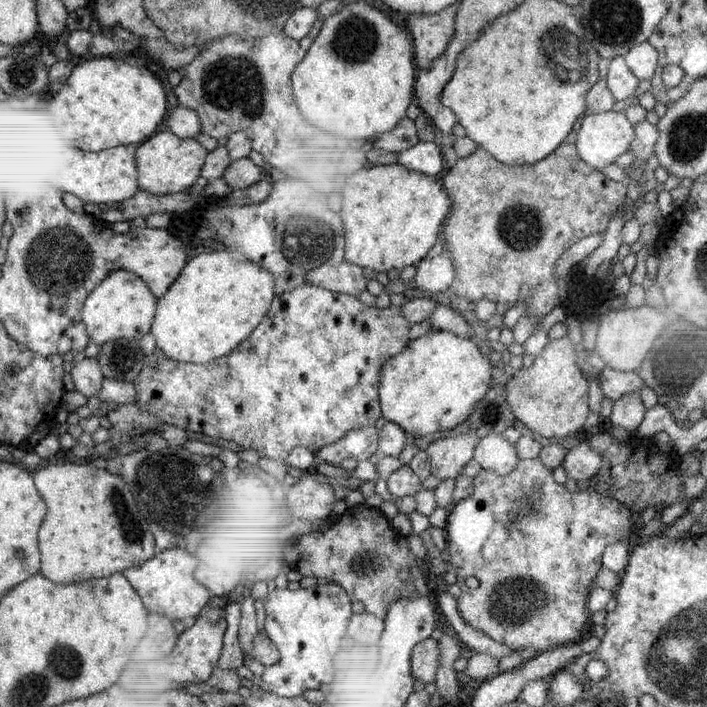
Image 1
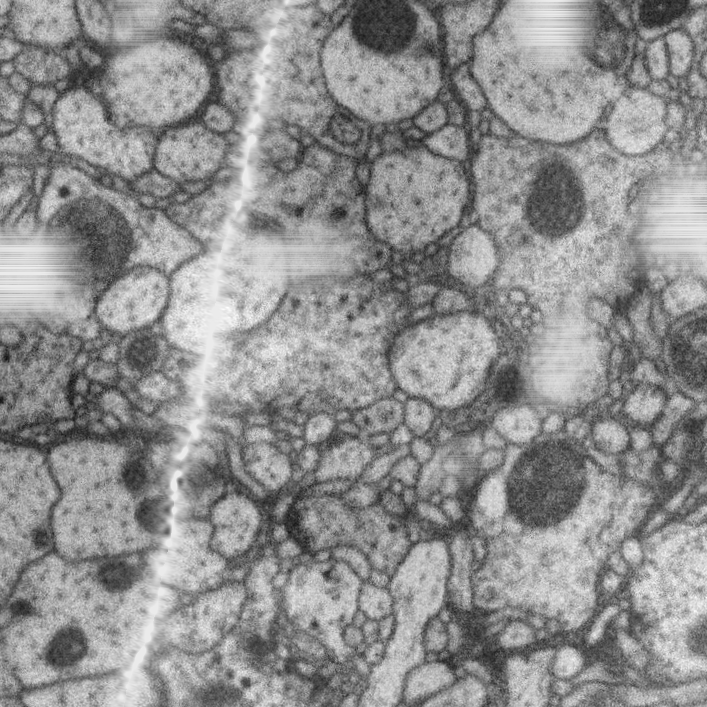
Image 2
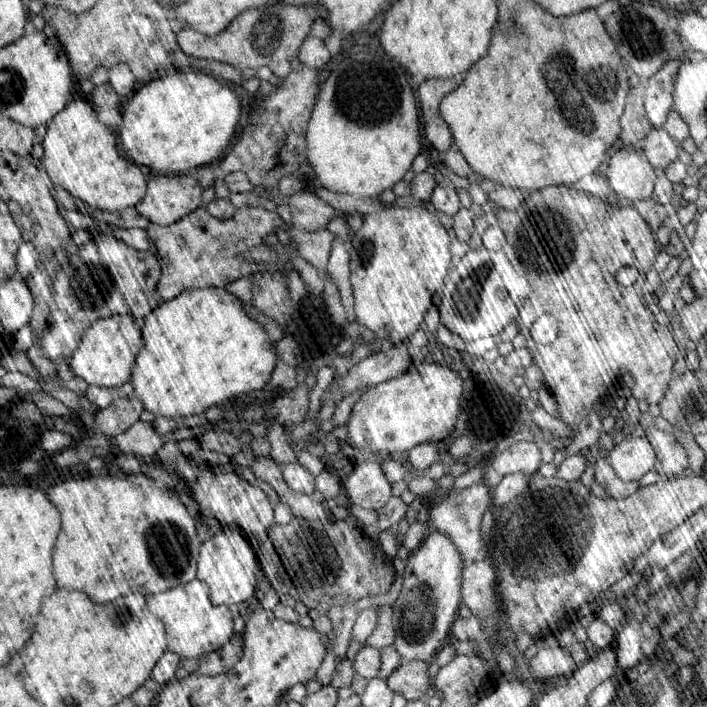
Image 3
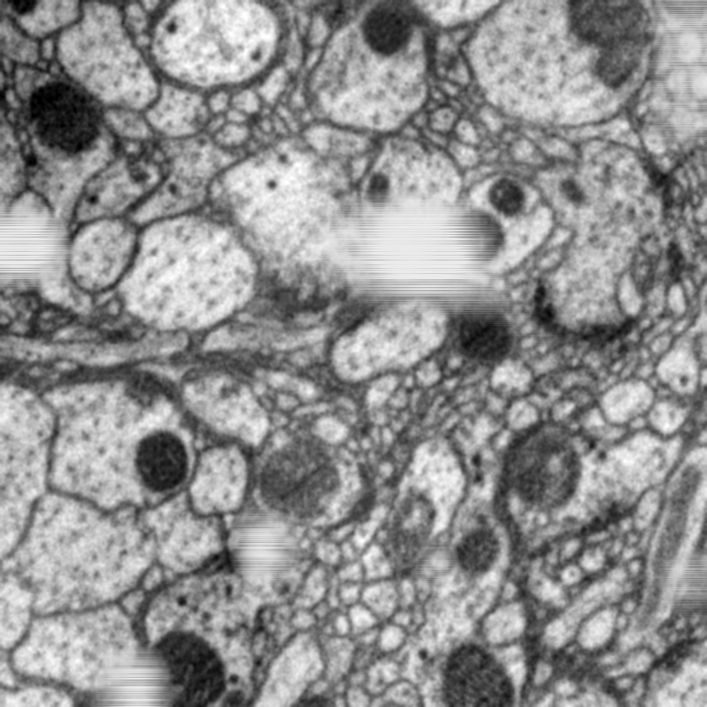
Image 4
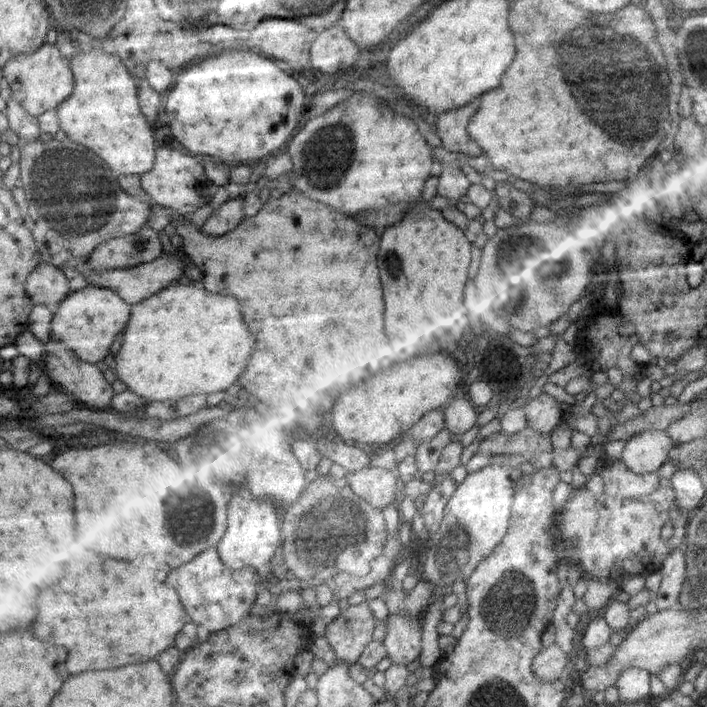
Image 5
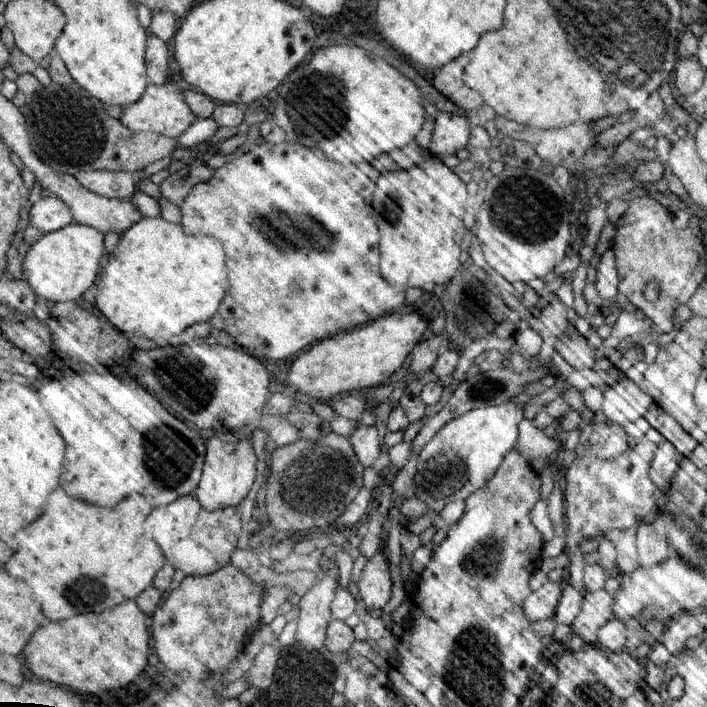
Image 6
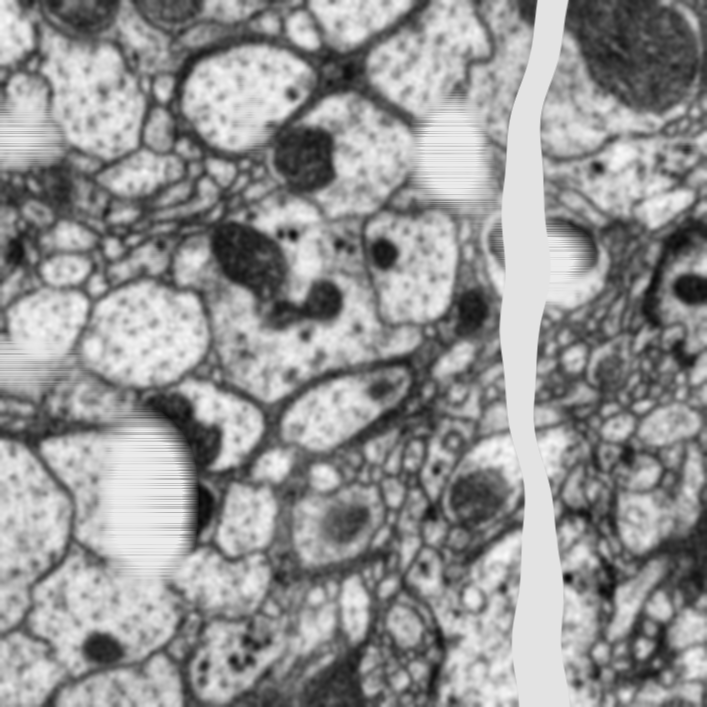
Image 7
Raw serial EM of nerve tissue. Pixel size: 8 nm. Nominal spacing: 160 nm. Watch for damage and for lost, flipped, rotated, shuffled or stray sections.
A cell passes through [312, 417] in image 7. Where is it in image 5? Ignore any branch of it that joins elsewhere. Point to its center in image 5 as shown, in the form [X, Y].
[379, 411]

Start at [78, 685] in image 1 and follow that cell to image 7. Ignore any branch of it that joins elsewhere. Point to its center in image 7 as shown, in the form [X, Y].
[99, 614]

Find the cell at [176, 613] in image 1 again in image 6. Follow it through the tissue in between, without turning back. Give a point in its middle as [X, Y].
[200, 542]

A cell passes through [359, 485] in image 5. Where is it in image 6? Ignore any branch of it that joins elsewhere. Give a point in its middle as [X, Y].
[365, 439]

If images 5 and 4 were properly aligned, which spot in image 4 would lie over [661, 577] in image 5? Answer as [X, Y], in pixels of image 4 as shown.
[635, 524]

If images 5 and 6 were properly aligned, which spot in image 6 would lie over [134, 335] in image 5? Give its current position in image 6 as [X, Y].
[127, 270]

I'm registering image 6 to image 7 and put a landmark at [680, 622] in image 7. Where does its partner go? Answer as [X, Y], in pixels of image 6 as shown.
[612, 594]

